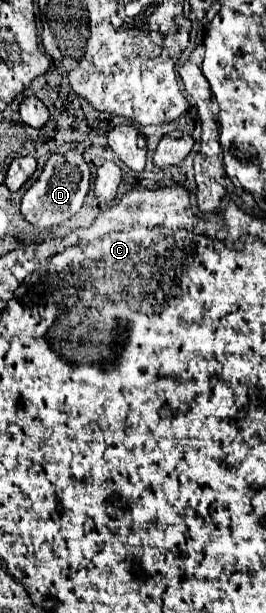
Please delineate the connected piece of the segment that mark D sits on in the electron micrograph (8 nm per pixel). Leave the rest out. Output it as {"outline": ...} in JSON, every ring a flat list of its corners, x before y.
{"outline":[[69,147,65,151,53,153,43,165,39,179,33,181,33,185,23,195,21,213,25,215,29,223,39,225,39,227,49,229,49,227,61,225,63,221,67,221,81,209,83,199,89,191,89,183,91,183,91,169,77,147]]}

